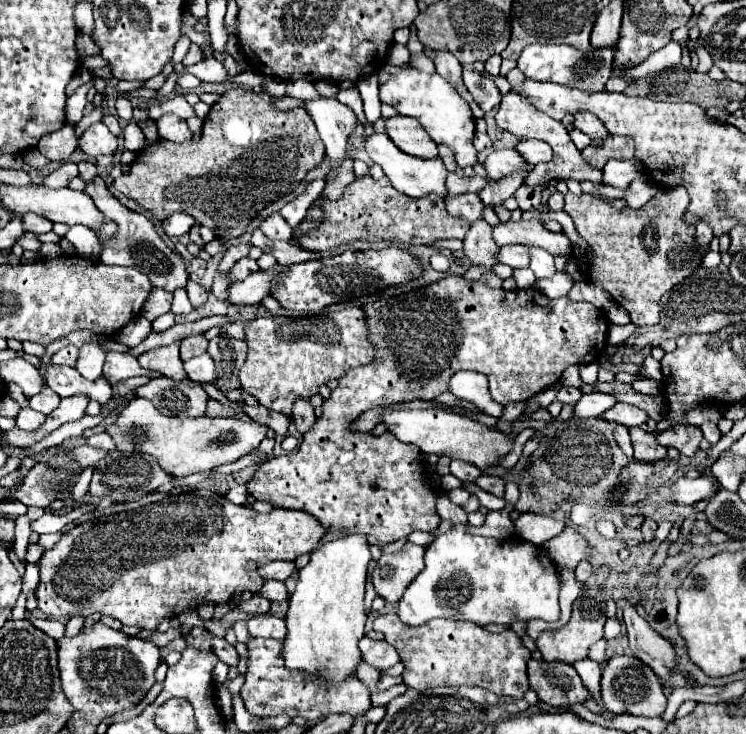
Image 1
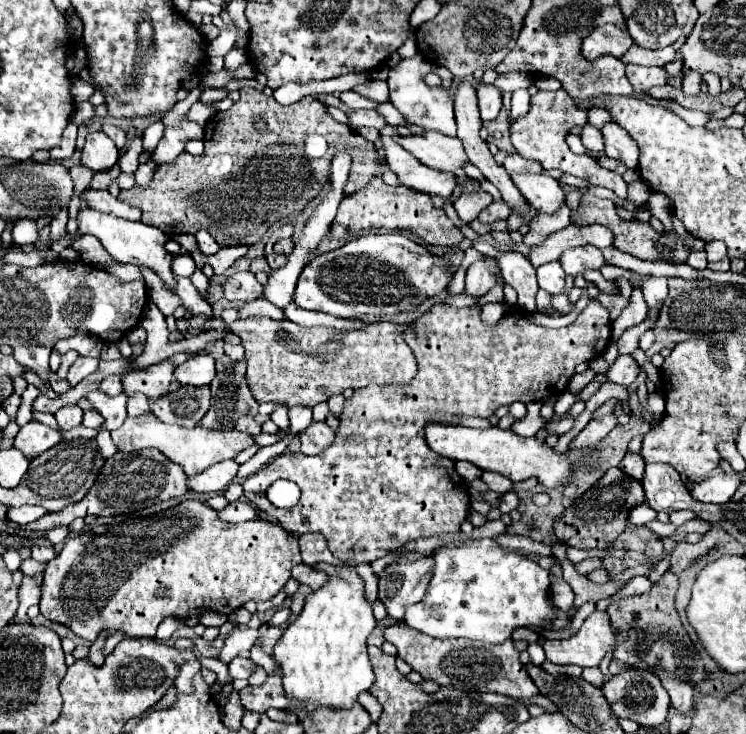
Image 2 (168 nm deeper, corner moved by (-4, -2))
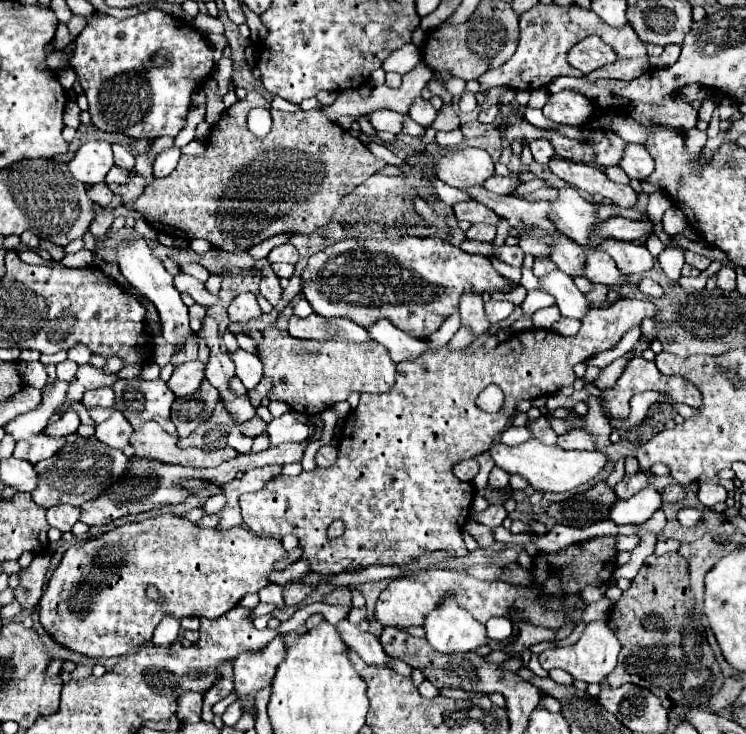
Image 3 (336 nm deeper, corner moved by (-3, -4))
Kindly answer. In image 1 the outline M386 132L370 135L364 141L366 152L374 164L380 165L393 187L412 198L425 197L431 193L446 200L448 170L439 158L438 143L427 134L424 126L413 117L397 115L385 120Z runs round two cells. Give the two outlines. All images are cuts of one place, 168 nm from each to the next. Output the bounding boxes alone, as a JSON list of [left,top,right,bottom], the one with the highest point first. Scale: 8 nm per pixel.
[[385,115,439,160],[364,132,448,200]]

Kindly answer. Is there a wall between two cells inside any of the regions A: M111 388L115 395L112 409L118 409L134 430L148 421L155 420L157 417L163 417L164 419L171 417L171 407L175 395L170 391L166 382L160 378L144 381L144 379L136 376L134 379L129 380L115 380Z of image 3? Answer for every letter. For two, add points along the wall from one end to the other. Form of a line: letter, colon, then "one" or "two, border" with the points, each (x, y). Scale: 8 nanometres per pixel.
A: one

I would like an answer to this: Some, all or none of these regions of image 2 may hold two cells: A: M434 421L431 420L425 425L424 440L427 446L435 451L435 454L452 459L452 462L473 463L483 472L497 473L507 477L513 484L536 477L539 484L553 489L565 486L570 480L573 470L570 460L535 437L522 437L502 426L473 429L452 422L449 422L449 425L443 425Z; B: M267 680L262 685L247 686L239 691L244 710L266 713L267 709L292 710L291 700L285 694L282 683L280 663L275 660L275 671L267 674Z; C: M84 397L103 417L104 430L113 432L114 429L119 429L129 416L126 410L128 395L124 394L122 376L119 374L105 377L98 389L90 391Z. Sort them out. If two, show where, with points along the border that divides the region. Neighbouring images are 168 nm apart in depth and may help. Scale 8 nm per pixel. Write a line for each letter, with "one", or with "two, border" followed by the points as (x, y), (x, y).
A: one
B: one
C: two, border (98, 390), (111, 395), (123, 393)

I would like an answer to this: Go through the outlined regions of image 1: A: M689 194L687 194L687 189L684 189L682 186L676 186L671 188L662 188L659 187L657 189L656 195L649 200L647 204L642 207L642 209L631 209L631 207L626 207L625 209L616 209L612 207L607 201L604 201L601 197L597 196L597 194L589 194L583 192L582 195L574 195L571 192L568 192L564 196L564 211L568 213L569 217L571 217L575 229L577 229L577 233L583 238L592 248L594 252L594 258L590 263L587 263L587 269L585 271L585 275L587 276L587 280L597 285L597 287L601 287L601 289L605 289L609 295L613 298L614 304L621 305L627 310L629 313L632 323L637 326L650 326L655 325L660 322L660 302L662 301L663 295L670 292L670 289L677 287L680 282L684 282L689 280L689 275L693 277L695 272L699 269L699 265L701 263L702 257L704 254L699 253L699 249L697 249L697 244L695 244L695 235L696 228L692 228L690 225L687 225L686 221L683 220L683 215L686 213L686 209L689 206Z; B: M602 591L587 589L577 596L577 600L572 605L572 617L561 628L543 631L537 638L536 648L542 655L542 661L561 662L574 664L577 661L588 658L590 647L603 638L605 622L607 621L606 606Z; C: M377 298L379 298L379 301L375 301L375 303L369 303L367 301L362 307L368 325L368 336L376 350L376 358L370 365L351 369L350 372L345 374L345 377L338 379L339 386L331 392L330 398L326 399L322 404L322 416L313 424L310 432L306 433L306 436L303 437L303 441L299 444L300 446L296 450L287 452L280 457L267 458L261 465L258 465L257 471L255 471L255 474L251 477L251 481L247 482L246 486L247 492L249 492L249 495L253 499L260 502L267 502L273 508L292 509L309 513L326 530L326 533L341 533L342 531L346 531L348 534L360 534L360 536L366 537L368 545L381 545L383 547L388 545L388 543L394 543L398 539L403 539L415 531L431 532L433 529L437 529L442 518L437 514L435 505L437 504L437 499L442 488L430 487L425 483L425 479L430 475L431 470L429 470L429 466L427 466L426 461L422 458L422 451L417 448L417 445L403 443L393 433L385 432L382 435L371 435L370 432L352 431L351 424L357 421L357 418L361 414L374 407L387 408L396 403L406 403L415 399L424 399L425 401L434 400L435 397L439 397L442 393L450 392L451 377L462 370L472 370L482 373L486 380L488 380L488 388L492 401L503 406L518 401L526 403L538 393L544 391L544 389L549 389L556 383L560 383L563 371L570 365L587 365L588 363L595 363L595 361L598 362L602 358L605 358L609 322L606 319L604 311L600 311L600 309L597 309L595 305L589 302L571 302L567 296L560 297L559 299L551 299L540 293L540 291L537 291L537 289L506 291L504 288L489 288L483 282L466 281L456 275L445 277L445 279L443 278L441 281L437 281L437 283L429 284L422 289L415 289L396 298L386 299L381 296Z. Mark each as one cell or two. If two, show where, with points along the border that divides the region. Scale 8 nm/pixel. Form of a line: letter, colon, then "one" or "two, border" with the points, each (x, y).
A: one
B: one
C: one

